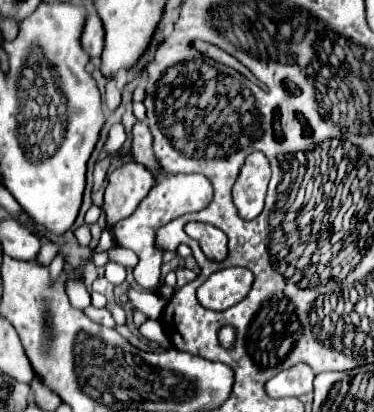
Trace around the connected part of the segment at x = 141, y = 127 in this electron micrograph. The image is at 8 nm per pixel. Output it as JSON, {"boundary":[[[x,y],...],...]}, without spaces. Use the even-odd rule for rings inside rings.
{"boundary":[[[136,122],[132,126],[132,148],[130,154],[136,162],[142,162],[146,166],[154,164],[154,152],[152,152],[152,134],[148,132],[148,126],[144,122]]]}

